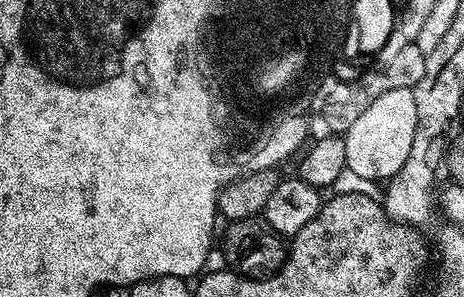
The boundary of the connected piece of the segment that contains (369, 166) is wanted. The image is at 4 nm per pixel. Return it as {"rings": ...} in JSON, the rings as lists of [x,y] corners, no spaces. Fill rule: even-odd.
{"rings":[[[411,89],[386,91],[386,95],[378,95],[378,99],[374,99],[374,103],[370,103],[370,107],[366,107],[366,111],[362,111],[362,115],[358,115],[347,133],[343,134],[347,172],[364,181],[387,182],[402,170],[406,162],[414,140],[414,127],[418,127],[418,107],[414,107]]]}

